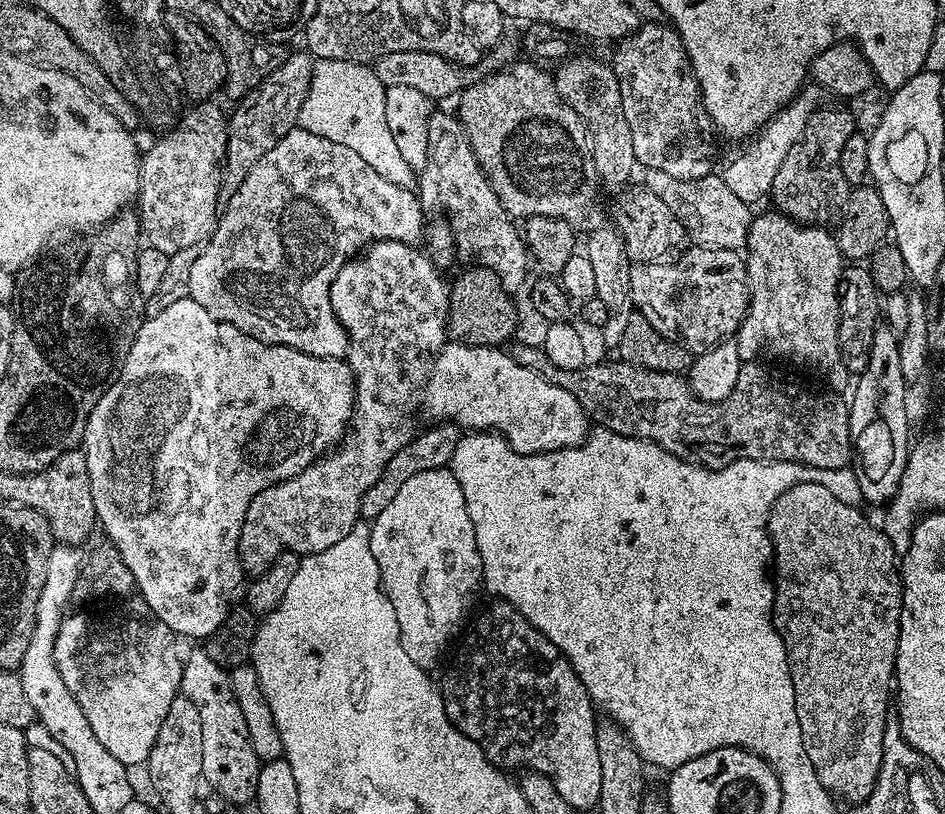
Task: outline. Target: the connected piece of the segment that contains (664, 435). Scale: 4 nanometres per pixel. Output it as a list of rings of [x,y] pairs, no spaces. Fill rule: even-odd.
[[[520,344],[516,349],[511,349],[510,354],[522,366],[537,369],[550,382],[562,386],[562,390],[570,390],[570,394],[582,402],[589,417],[599,427],[654,442],[679,460],[690,460],[706,468],[725,468],[735,460],[792,460],[795,464],[805,464],[811,468],[834,470],[848,468],[854,456],[848,417],[849,401],[839,392],[815,392],[802,384],[796,387],[782,382],[772,377],[768,369],[771,367],[764,362],[741,363],[738,382],[729,396],[718,402],[706,402],[693,394],[691,383],[683,375],[655,372],[619,358],[613,359],[613,364],[589,362],[578,370],[562,370],[545,358],[537,345],[535,348],[532,344]]]

